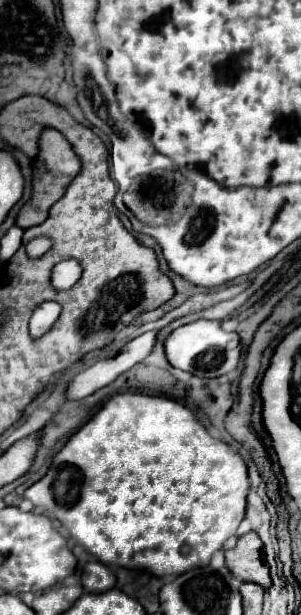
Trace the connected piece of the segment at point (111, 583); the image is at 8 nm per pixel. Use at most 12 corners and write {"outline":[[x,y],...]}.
{"outline":[[99,561],[87,563],[81,575],[89,593],[115,587],[115,575]]}

